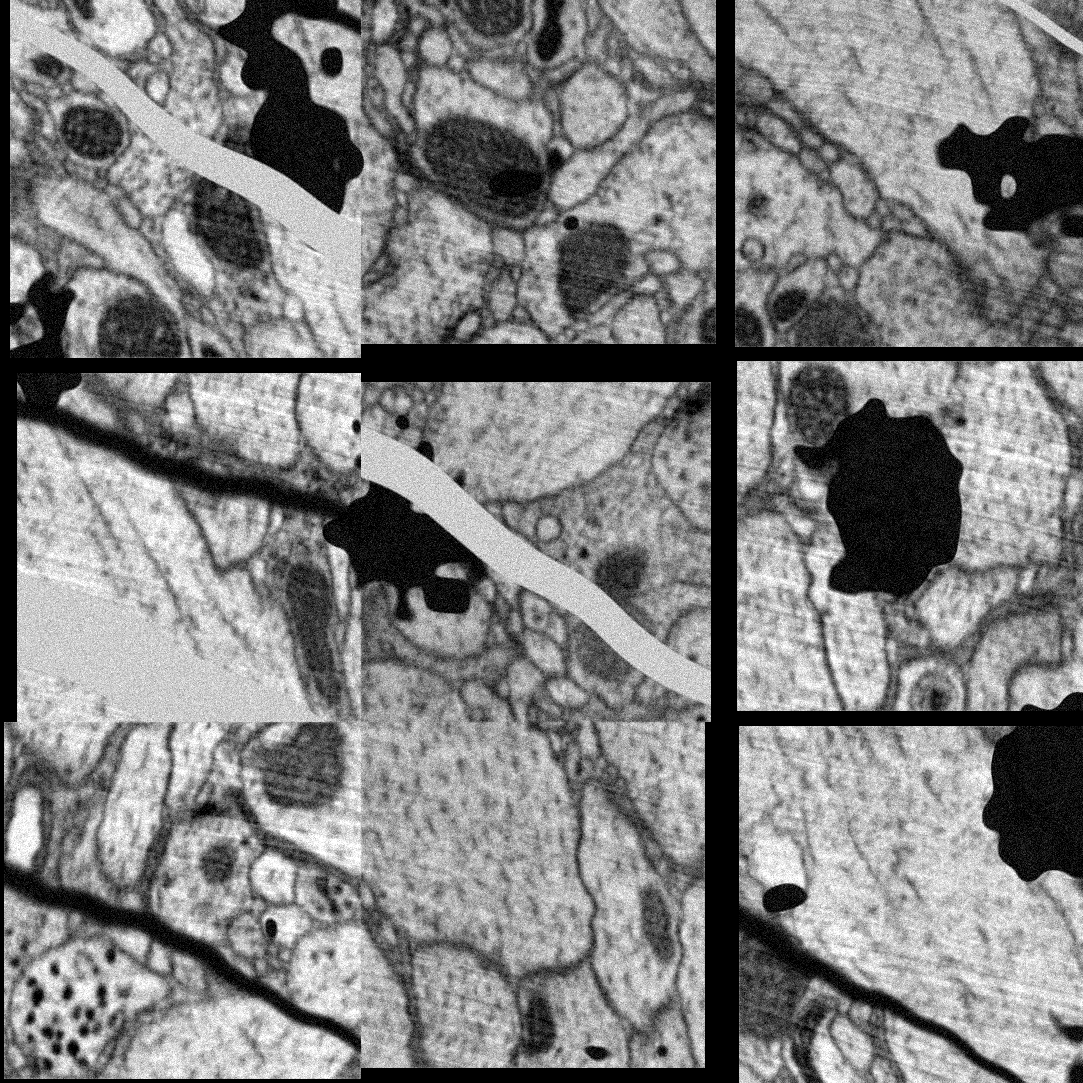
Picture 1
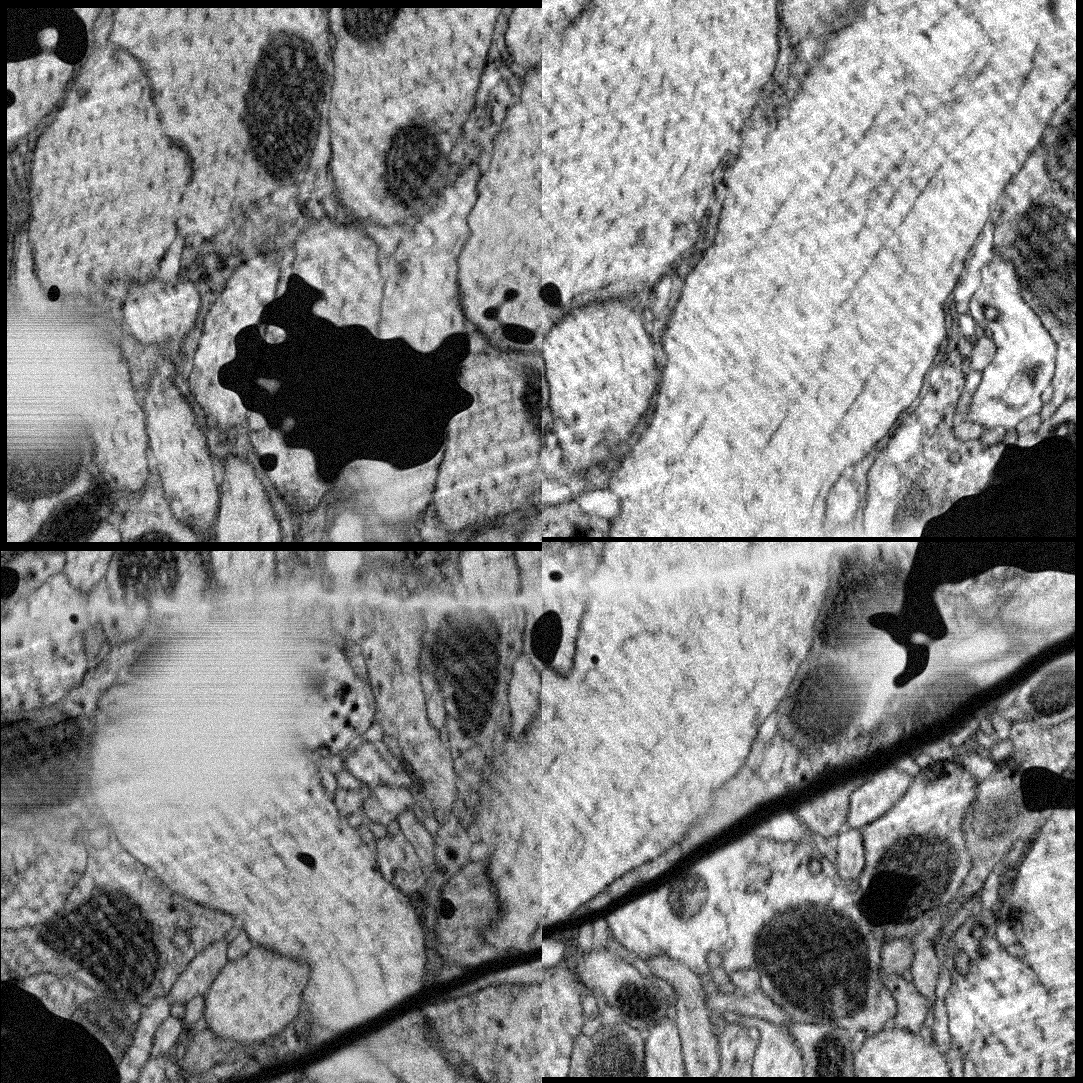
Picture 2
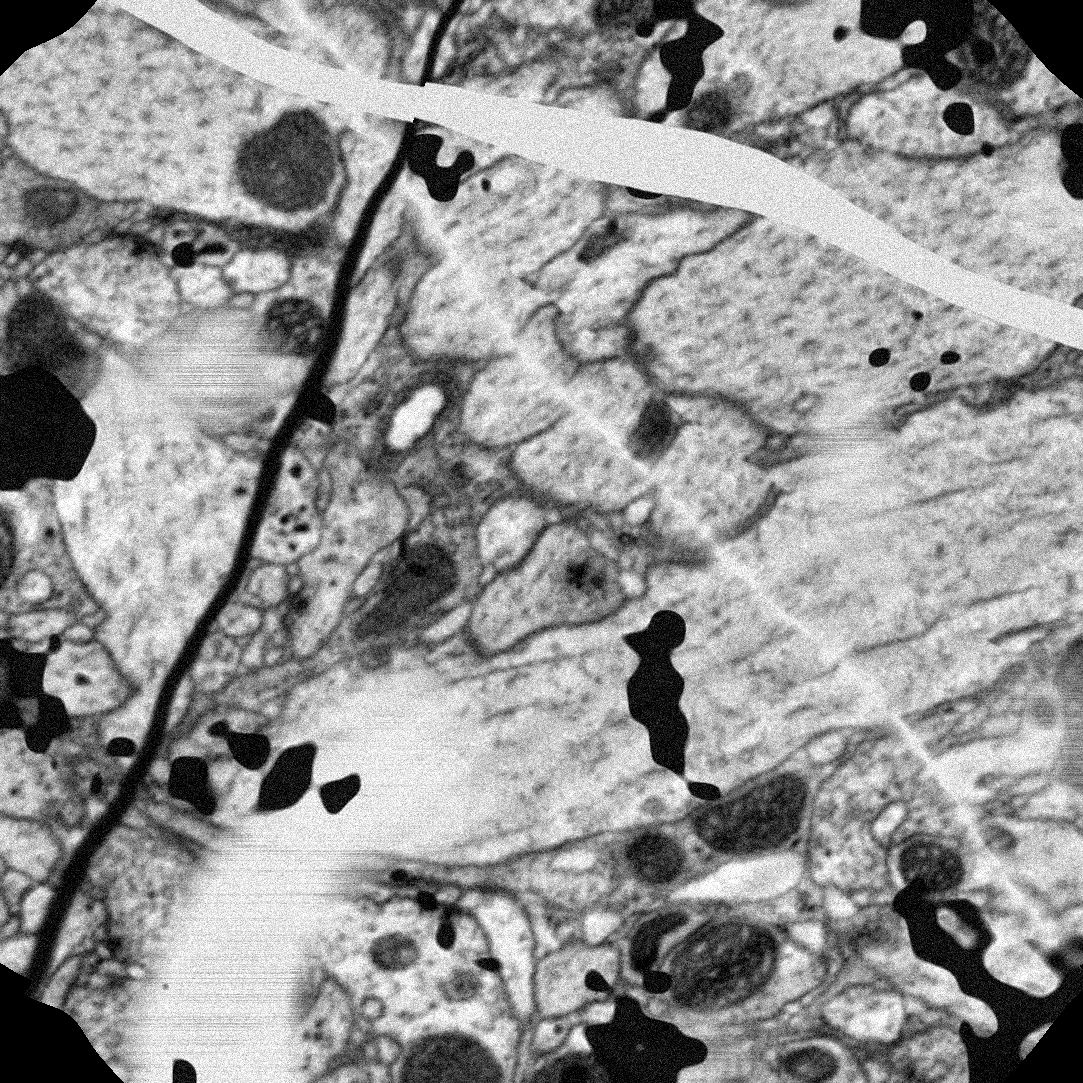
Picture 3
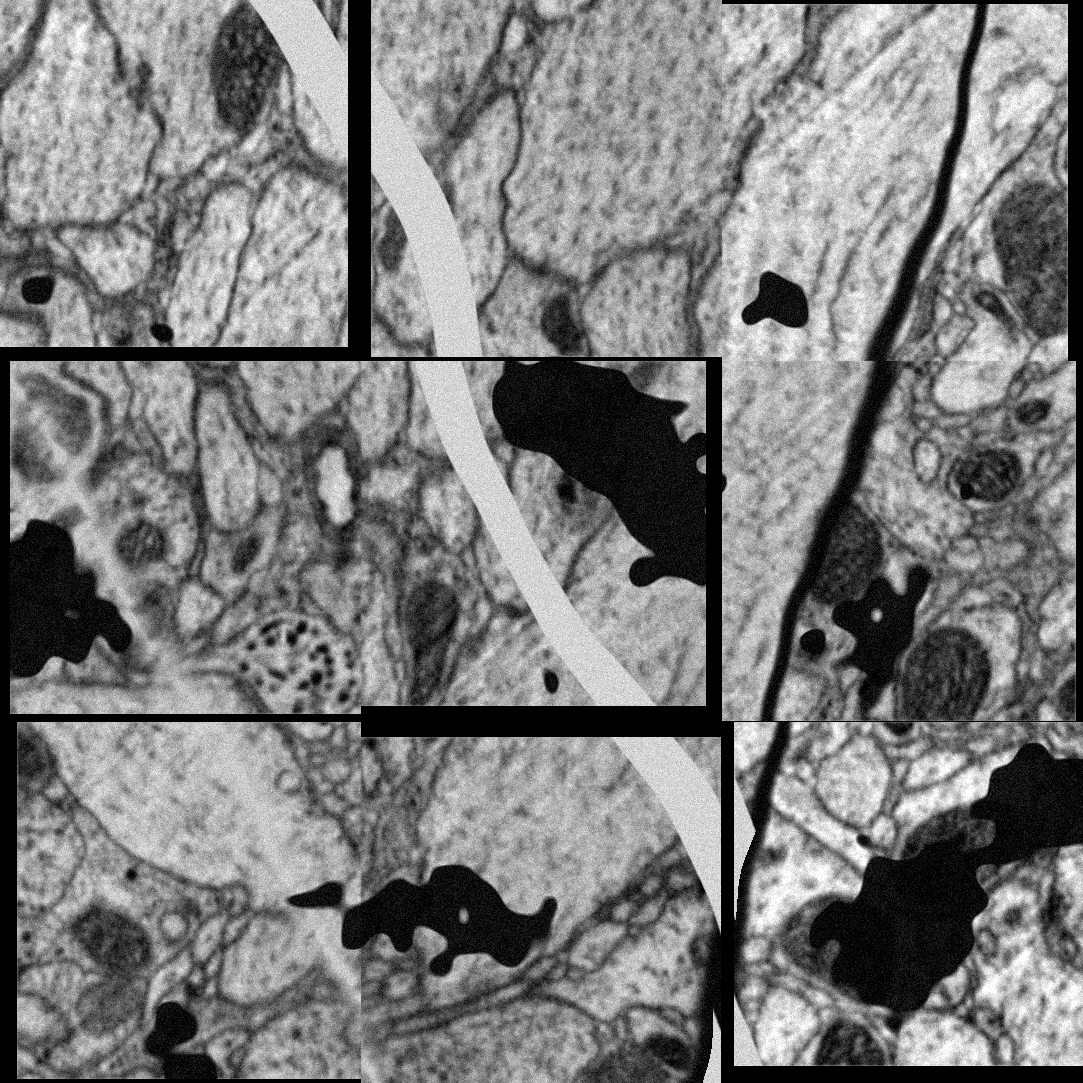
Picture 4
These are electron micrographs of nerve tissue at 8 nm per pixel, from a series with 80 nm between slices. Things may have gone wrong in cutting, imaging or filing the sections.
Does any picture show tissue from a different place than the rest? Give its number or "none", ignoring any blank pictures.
none

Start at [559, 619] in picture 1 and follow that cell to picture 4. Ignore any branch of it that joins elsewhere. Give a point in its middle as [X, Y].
[175, 973]

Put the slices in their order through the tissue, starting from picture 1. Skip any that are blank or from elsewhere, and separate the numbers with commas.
1, 4, 3, 2

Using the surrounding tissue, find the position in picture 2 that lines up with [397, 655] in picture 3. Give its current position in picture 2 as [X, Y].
[506, 726]

